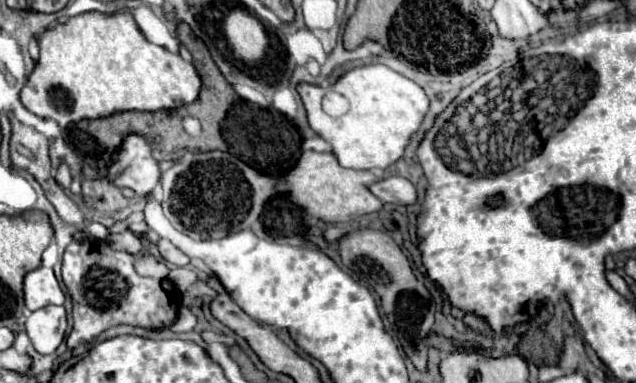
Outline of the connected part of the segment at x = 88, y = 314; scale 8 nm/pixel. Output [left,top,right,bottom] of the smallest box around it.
[63,238,179,346]

